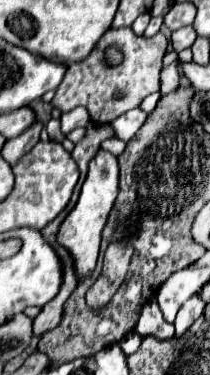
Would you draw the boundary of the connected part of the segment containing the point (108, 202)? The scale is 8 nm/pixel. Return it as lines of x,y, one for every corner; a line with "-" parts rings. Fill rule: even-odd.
99,149
99,153
89,163
89,173
87,173
87,179
85,179
85,183
81,187
81,195
79,195
77,205
69,211
69,215
65,217
65,221
59,227
57,241
71,253
73,265
75,265
75,275
77,275
79,283
83,279
87,279
87,275
95,269
99,243
101,243
101,231
103,231
107,215
109,215
109,211
111,211
113,203
115,203
115,197
119,193
117,177
119,177
117,157
103,151
103,149

